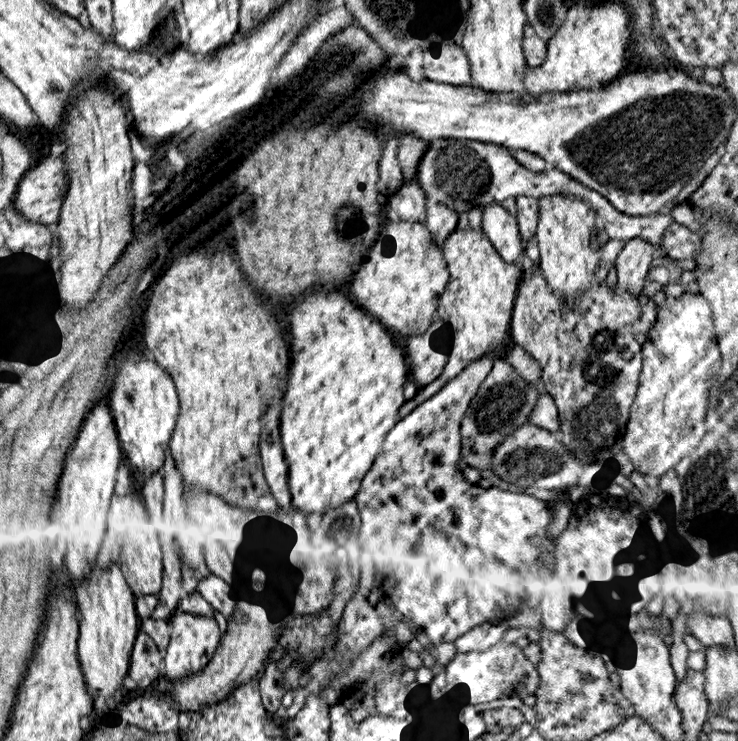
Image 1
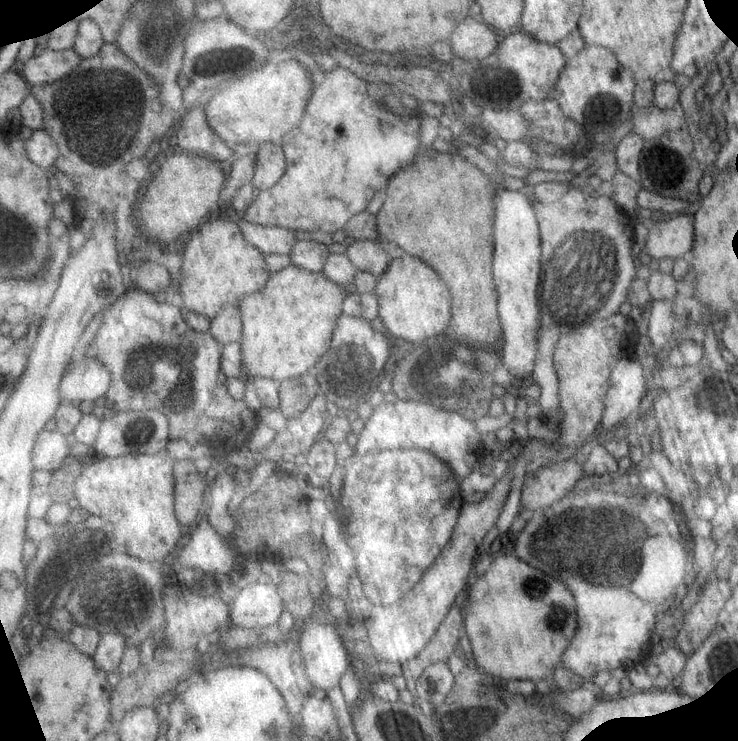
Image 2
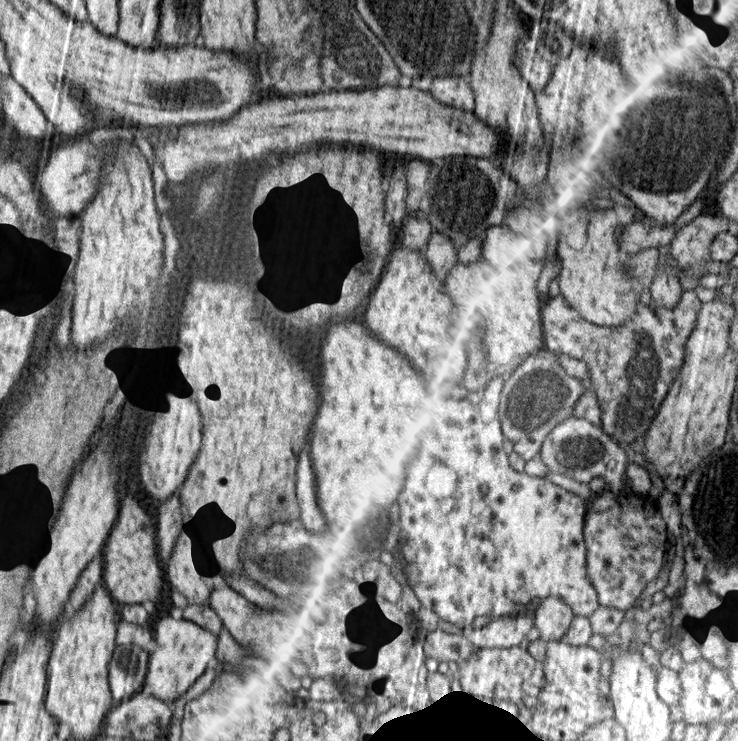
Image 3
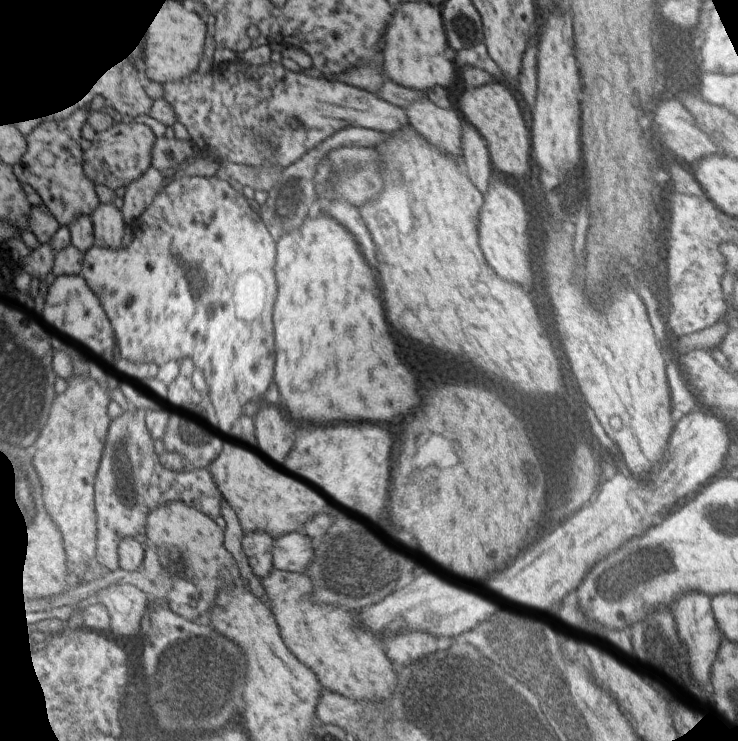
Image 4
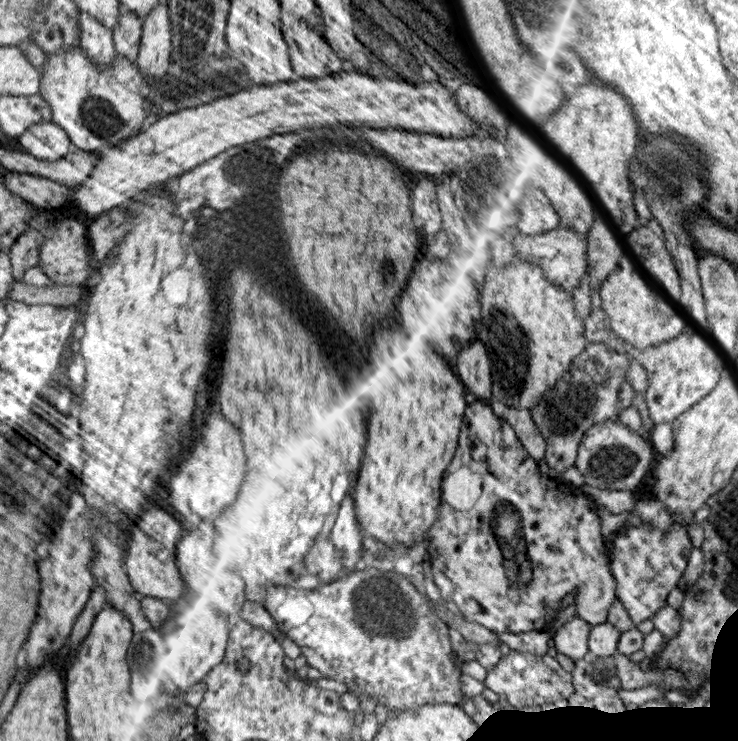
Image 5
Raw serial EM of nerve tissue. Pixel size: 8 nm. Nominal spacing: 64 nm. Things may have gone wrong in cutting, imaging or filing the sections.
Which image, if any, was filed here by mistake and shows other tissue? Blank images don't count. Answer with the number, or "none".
2

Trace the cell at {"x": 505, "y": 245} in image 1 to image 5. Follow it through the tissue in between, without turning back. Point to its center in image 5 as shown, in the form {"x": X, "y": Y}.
{"x": 539, "y": 217}

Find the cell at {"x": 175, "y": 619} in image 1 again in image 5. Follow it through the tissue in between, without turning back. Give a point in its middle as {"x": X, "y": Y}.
{"x": 199, "y": 637}

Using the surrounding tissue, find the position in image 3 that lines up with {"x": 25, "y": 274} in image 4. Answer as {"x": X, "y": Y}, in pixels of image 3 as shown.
{"x": 654, "y": 626}

